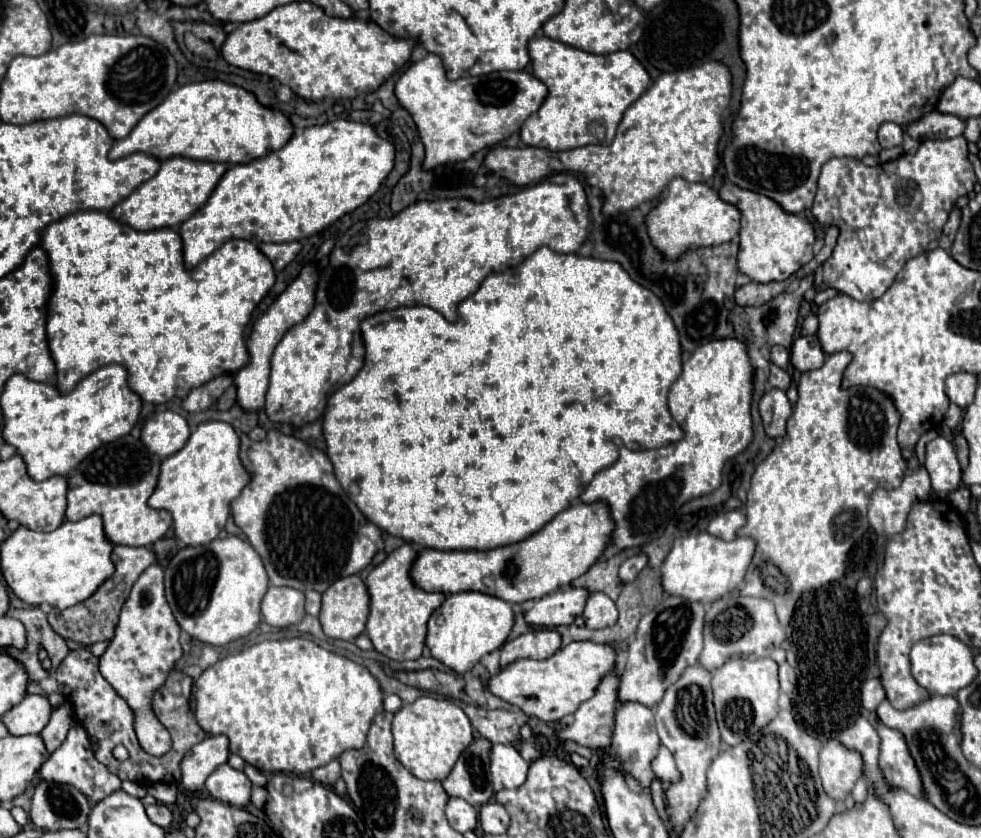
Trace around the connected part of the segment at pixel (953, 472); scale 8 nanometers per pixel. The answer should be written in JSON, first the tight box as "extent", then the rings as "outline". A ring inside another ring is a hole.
{"extent":[924,436,962,498],"outline":[[[938,436],[926,444],[924,468],[932,476],[932,488],[940,498],[958,488],[962,472],[956,460],[956,452],[946,438]]]}

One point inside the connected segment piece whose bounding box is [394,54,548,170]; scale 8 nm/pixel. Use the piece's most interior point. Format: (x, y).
(455, 119)

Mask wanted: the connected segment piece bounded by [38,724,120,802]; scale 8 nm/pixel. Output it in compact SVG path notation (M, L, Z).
M72 726L68 730L68 736L66 740L62 742L62 746L50 754L46 758L46 762L40 766L38 770L38 776L40 780L46 780L46 782L58 782L58 784L72 784L76 786L82 794L86 794L92 802L100 802L104 800L106 796L110 796L112 792L118 790L120 782L118 782L118 776L110 774L106 770L106 766L102 766L96 758L94 758L94 752L90 748L90 742L88 742L88 736L86 736L86 730L82 726Z

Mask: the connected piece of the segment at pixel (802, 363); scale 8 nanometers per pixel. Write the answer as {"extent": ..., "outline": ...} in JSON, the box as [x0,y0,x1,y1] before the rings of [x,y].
{"extent":[790,336,824,372],"outline":[[[798,336],[790,350],[790,362],[796,370],[808,372],[816,370],[824,362],[824,352],[816,336]]]}

